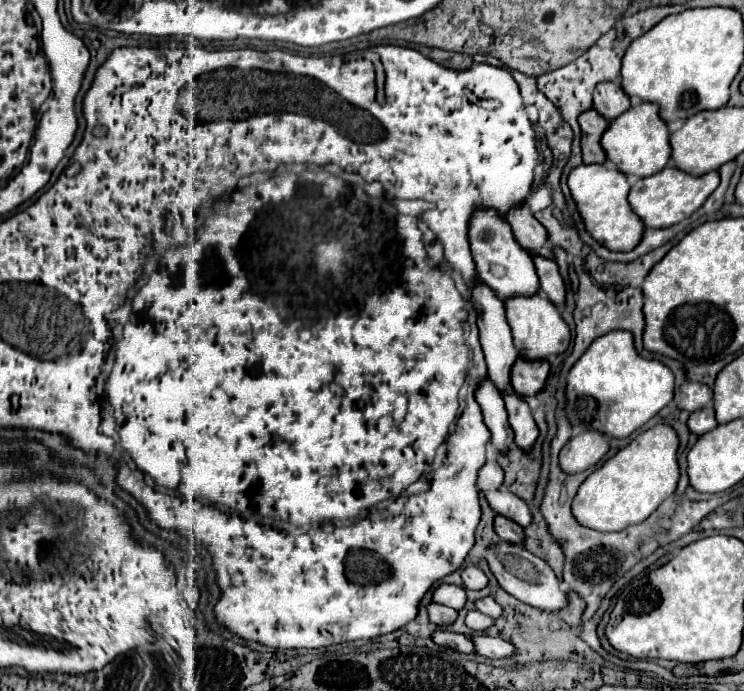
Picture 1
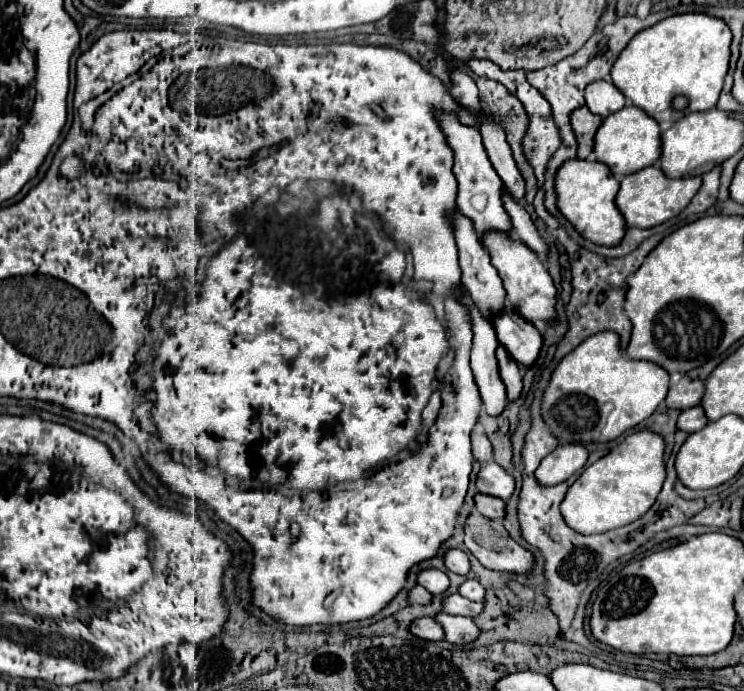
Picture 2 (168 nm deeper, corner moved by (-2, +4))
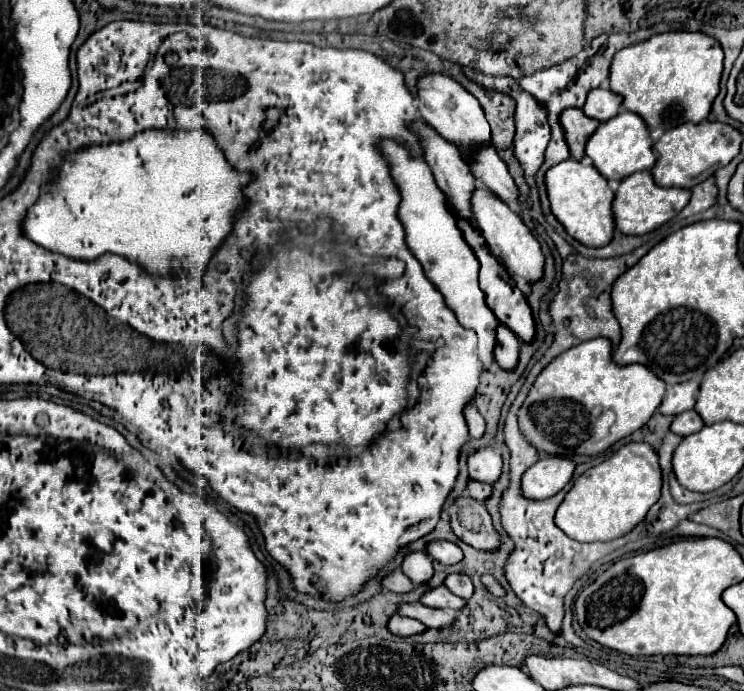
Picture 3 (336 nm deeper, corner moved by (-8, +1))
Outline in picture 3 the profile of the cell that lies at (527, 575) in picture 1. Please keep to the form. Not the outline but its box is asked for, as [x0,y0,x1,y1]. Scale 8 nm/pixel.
[450,495,498,551]

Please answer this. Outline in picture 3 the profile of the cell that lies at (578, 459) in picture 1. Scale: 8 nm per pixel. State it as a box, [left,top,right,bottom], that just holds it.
[520,457,574,499]

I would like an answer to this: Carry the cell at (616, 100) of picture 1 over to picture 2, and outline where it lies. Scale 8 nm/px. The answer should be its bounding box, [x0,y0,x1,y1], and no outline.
[586,80,626,118]

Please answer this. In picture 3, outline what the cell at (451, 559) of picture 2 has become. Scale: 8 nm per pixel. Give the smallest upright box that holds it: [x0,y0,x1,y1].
[426,541,462,565]

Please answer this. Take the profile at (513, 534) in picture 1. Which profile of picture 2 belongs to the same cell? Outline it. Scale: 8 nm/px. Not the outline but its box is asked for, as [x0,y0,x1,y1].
[476,494,506,520]

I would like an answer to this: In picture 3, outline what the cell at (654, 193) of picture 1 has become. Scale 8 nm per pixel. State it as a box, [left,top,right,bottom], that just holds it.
[612,171,690,235]

